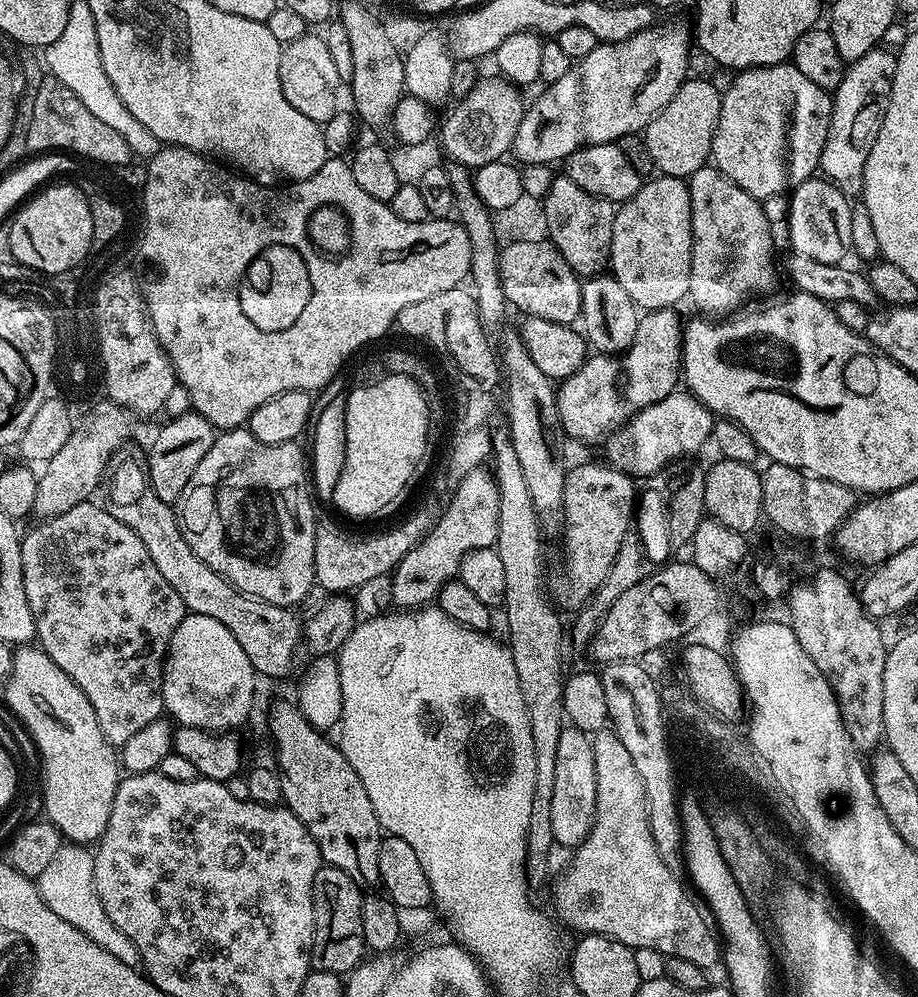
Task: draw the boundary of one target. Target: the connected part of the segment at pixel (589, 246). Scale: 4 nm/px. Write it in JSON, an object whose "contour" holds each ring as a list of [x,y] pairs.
{"contour":[[[556,174],[552,177],[550,194],[546,194],[543,204],[549,227],[548,240],[562,254],[562,258],[566,258],[568,265],[581,278],[601,275],[609,267],[612,255],[612,231],[616,217],[612,201],[590,194],[590,190],[582,190],[582,186],[578,186],[578,182],[574,182],[567,174]]]}

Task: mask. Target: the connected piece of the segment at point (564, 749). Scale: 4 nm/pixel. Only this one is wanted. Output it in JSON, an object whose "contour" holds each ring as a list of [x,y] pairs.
{"contour":[[[566,726],[558,738],[558,755],[554,761],[554,802],[550,806],[550,823],[559,847],[575,850],[590,834],[596,821],[598,778],[592,736]]]}

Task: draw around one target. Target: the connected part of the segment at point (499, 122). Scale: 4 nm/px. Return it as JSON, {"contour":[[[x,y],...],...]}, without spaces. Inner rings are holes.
{"contour":[[[503,78],[495,79],[481,79],[480,83],[474,86],[474,90],[470,90],[470,94],[466,94],[457,103],[460,105],[445,120],[443,117],[442,123],[438,128],[440,148],[449,156],[447,159],[456,164],[463,164],[469,170],[481,168],[495,160],[505,159],[509,155],[514,138],[518,134],[518,126],[524,117],[526,100],[520,97],[521,89]]]}

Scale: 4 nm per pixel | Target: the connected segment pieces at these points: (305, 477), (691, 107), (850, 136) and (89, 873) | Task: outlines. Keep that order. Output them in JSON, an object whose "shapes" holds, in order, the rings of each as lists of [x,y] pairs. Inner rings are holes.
{"shapes":[[[[244,426],[221,431],[216,437],[214,446],[210,446],[209,452],[206,453],[206,458],[202,458],[202,462],[198,462],[198,470],[194,470],[194,474],[190,474],[190,482],[186,482],[186,490],[178,501],[178,523],[186,542],[190,542],[190,550],[194,550],[194,554],[198,554],[198,558],[202,558],[202,562],[206,562],[206,566],[210,566],[210,570],[214,570],[222,578],[229,580],[239,592],[245,592],[247,596],[253,596],[283,608],[292,608],[299,600],[306,599],[308,591],[316,584],[314,538],[318,535],[318,523],[316,524],[316,508],[312,505],[314,492],[310,487],[310,468],[306,463],[305,449],[303,452],[299,448],[300,446],[295,440],[285,444],[258,442],[258,438],[254,438],[254,434]]],[[[689,78],[666,102],[664,109],[652,119],[643,130],[646,150],[650,150],[653,169],[665,176],[687,178],[694,170],[709,163],[714,142],[714,130],[720,117],[720,98],[722,92],[708,80]]],[[[877,46],[845,67],[842,82],[834,90],[830,130],[826,134],[819,171],[823,179],[849,198],[859,197],[864,191],[866,160],[870,158],[878,130],[882,130],[882,118],[886,118],[895,69],[896,52]]],[[[61,843],[58,854],[54,854],[46,870],[35,877],[35,882],[42,902],[46,902],[46,906],[50,906],[50,910],[54,910],[54,914],[58,914],[62,922],[70,922],[74,930],[82,930],[82,934],[98,942],[102,950],[110,950],[110,954],[114,954],[118,962],[126,962],[126,966],[134,969],[141,967],[140,955],[134,942],[130,942],[130,938],[126,938],[126,934],[122,934],[122,930],[118,930],[118,926],[110,922],[106,910],[102,910],[102,902],[94,886],[94,855],[85,845]]]]}

